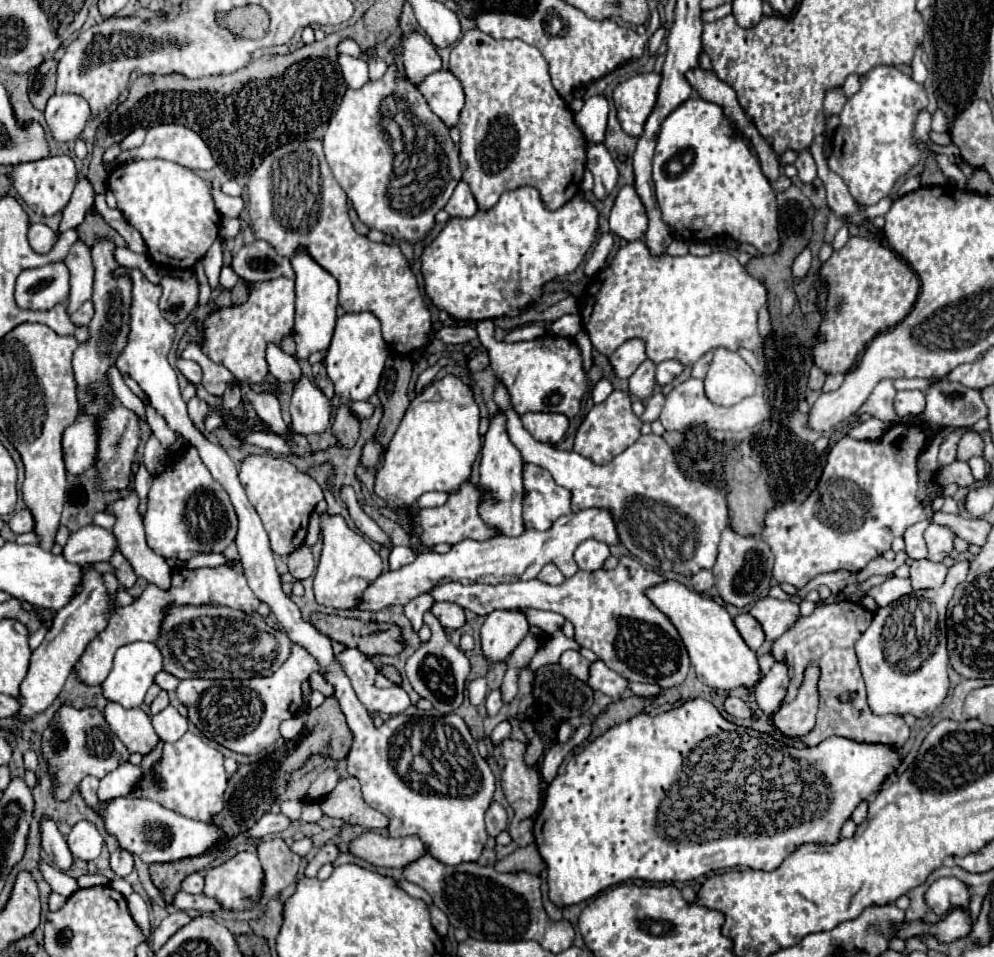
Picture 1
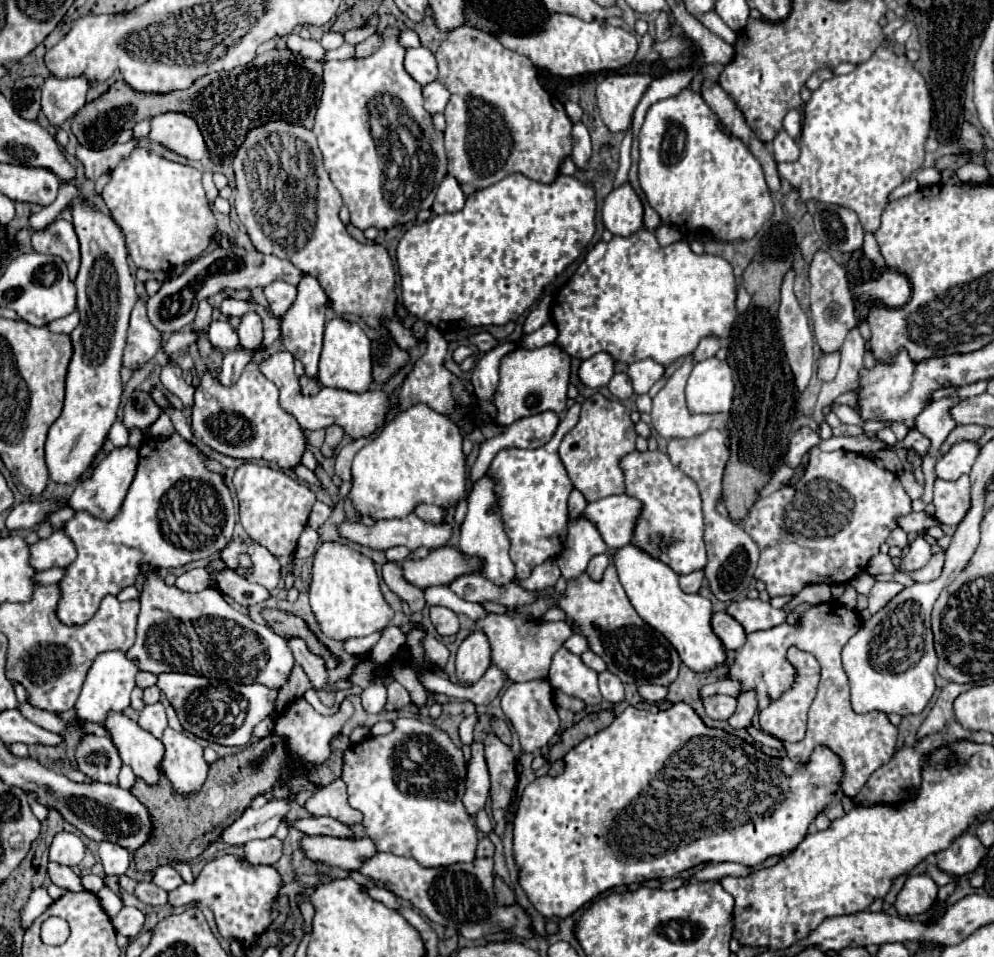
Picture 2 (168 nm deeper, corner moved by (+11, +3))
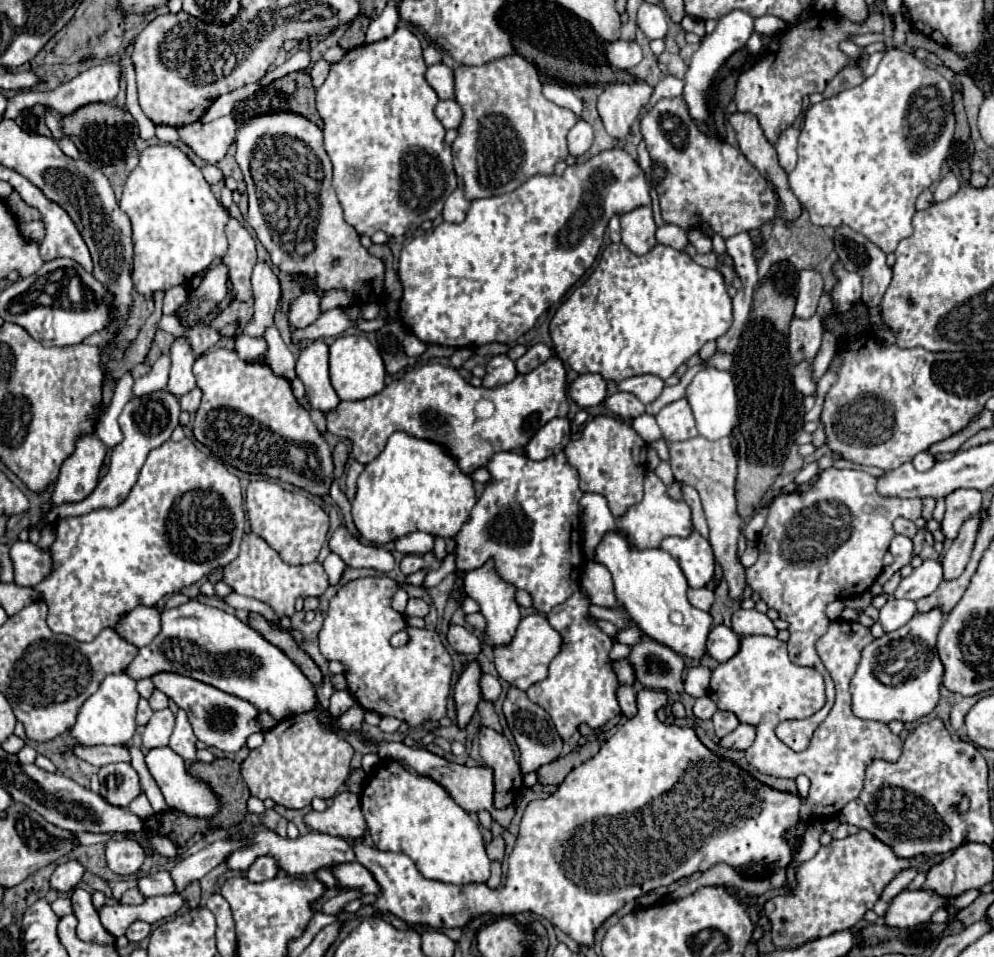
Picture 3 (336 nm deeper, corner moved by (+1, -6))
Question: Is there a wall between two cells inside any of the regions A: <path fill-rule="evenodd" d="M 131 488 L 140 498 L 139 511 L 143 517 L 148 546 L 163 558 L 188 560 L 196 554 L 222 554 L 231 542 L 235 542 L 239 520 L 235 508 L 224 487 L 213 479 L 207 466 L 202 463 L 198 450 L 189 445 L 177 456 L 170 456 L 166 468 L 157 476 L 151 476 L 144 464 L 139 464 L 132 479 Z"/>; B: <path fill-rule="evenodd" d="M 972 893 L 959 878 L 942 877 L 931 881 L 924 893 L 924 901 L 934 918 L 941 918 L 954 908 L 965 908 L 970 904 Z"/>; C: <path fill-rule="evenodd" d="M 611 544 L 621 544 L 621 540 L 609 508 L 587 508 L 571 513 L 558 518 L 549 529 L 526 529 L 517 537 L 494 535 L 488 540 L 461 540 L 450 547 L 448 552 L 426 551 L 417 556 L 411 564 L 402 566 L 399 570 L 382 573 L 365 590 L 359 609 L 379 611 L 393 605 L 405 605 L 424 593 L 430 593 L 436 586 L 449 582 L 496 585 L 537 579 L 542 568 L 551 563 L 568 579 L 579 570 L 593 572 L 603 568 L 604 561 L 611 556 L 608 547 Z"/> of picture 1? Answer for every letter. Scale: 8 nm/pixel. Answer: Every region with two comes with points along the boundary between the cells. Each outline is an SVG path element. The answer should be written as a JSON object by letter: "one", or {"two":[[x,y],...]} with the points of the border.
{"A":{"two":[[153,477],[146,494],[145,508],[142,516]]},"B":"one","C":{"two":[[607,545],[596,538],[582,541],[573,551],[572,557],[579,569]]}}

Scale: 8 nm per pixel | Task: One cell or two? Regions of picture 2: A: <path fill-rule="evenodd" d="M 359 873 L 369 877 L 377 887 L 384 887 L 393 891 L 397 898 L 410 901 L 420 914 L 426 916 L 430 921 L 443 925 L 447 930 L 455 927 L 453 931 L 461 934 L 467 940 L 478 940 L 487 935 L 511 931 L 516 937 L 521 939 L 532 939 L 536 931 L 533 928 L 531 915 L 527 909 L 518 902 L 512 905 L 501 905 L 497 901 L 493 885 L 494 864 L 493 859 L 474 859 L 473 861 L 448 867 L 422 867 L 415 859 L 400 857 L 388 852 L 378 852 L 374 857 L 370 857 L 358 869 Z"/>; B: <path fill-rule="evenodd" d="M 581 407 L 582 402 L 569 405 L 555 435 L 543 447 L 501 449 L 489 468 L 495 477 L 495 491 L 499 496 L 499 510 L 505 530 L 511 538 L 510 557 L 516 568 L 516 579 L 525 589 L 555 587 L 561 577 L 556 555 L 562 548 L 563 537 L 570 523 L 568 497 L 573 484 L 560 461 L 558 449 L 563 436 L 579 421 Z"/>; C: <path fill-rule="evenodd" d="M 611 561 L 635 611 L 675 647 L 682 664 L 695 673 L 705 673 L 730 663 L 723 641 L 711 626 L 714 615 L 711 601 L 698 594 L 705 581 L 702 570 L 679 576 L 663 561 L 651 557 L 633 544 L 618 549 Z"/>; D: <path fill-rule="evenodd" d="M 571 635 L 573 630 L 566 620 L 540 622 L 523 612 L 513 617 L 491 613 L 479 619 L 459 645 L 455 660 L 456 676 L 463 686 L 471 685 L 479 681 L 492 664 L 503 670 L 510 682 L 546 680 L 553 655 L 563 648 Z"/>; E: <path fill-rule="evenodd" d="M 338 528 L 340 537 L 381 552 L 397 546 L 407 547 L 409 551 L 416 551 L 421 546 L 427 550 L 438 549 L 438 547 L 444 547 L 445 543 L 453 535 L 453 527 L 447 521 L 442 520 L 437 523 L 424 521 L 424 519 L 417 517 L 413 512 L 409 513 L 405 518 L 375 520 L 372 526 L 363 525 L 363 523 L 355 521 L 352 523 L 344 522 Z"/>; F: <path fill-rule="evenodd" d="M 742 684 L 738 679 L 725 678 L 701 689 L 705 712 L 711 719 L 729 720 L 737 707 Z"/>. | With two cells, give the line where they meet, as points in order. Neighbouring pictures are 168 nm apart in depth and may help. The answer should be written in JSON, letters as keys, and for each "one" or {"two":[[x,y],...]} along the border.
{"A":"one","B":{"two":[[555,558],[552,556],[546,558],[537,564],[526,577],[519,580]]},"C":{"two":[[680,576],[678,578],[679,586],[685,592],[697,594]]},"D":{"two":[[474,628],[480,630],[488,638],[490,661],[492,663]]},"E":"one","F":{"two":[[704,698],[715,693],[729,694],[736,698]]}}

